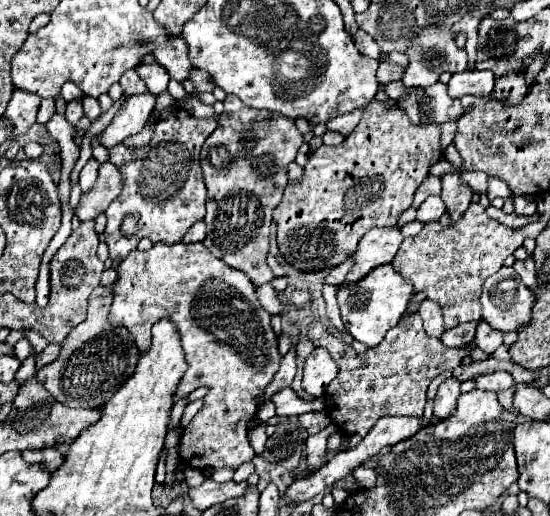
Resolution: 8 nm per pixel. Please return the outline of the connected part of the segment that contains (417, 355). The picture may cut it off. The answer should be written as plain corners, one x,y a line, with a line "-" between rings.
417,314
401,320
401,324
387,332
377,348
367,348
363,354
357,354
349,344
329,336
327,350
337,362
339,374
327,386
323,396
325,412
337,430
345,436
365,436
383,416
423,416
425,394
431,380
449,368
457,368
461,358
467,356
471,348
475,348
475,344
447,348
439,338
427,336

